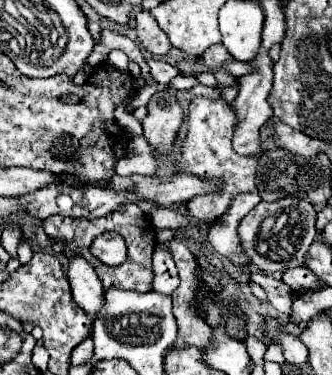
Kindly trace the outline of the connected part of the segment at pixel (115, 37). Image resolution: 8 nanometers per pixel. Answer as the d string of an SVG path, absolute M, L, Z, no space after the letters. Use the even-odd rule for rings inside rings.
M101 30L101 36L99 36L99 40L95 42L95 46L93 46L93 54L91 54L91 58L89 58L89 62L91 62L91 66L97 66L97 64L103 64L105 60L107 60L107 54L111 52L111 50L123 50L133 62L137 62L139 66L141 66L141 62L145 62L143 60L143 54L141 54L141 50L137 48L137 44L131 40L131 38L127 38L127 36L121 36L121 34L117 34L117 32L113 32L113 30Z

